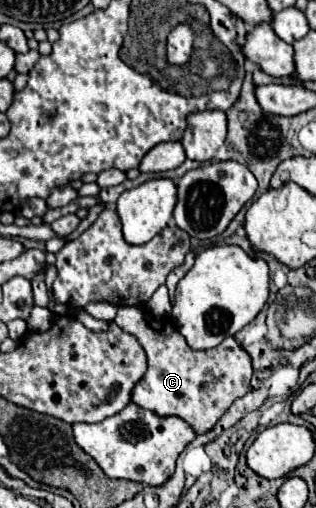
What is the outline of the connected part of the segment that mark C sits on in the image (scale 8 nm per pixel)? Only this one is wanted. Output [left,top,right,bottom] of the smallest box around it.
[115,307,251,435]

